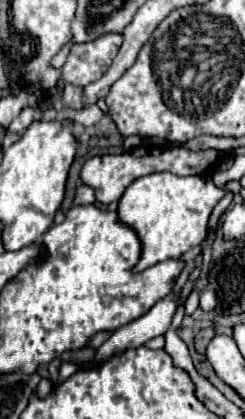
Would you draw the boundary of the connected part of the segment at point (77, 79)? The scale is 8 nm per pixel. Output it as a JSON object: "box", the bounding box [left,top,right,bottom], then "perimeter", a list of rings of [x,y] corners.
{"box":[61,33,123,87],"perimeter":[[[109,33],[81,45],[73,43],[65,65],[61,67],[61,79],[77,87],[97,81],[109,69],[121,43],[123,37],[119,33]]]}

